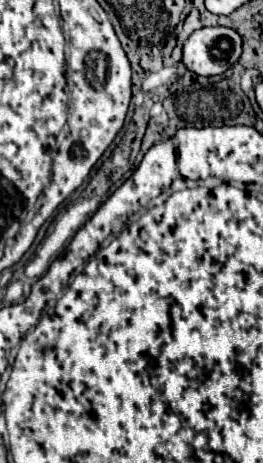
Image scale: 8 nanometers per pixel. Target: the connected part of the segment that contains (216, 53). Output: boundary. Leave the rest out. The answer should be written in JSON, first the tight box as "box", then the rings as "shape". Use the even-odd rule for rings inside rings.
{"box":[183,26,241,76],"shape":[[[223,26],[195,30],[183,46],[183,64],[199,76],[217,76],[241,56],[241,36]]]}

